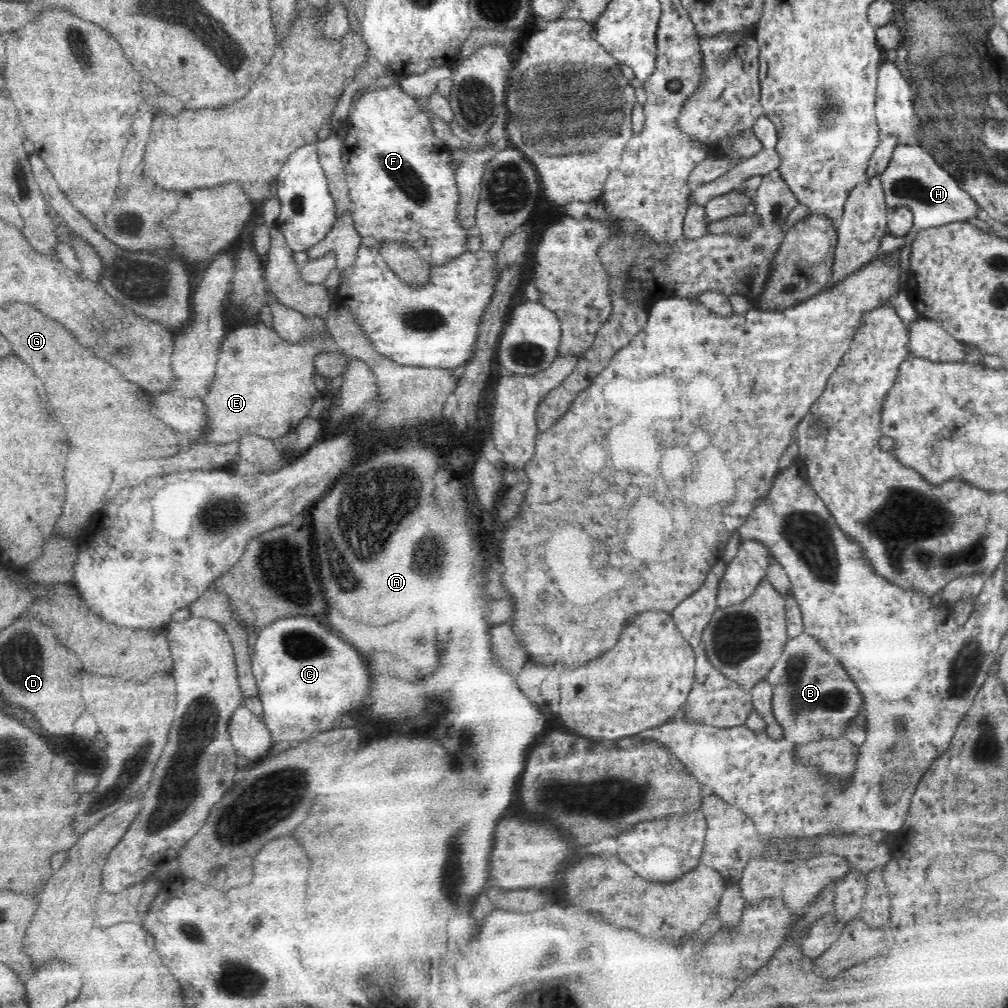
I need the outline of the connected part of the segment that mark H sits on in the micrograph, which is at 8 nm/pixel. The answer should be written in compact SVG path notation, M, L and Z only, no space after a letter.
M899 144L894 149L886 170L879 175L888 210L906 207L913 214L913 227L908 232L910 242L920 229L942 226L950 224L950 222L964 222L978 216L978 212L981 210L968 191L960 187L956 177L940 166L921 145Z

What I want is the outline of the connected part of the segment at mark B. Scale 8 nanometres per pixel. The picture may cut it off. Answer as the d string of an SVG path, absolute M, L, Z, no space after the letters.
M804 632L789 639L781 657L774 663L766 679L773 689L772 713L783 728L783 736L794 744L808 744L824 738L830 740L844 737L848 724L864 704L864 697L846 671L846 667L826 650L818 637Z

